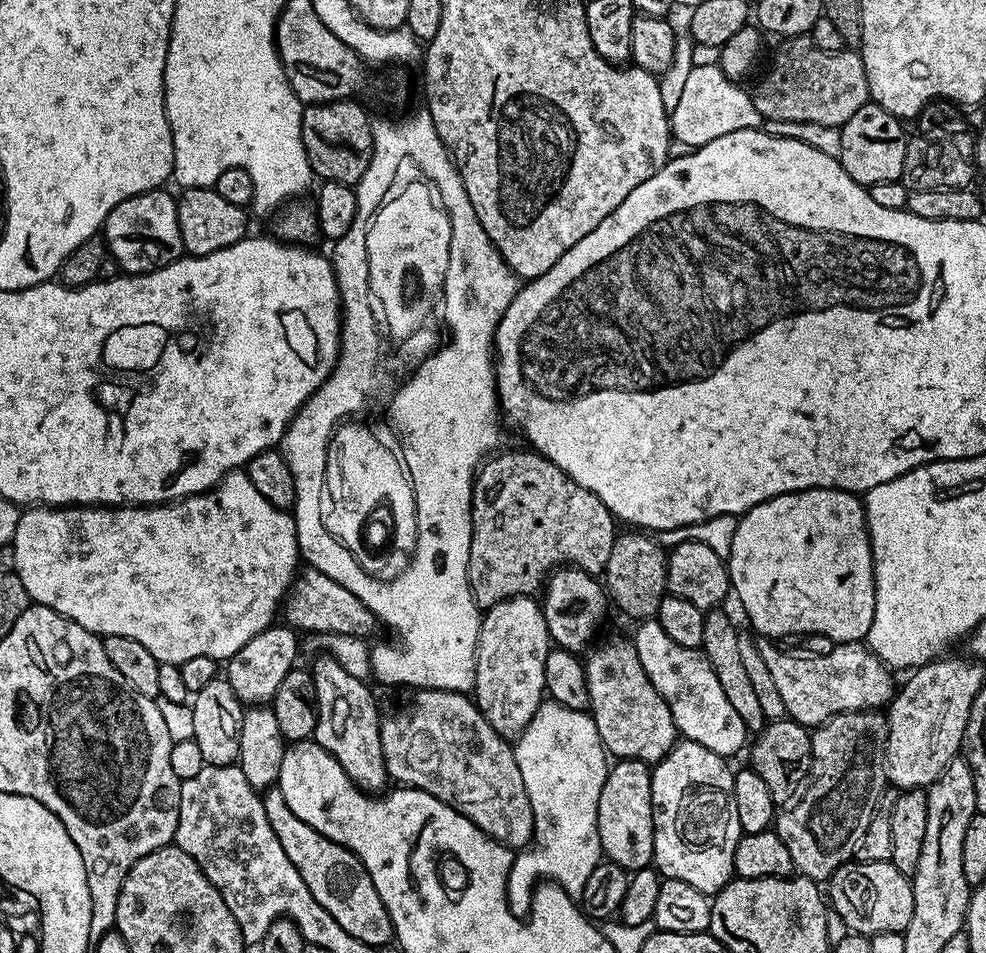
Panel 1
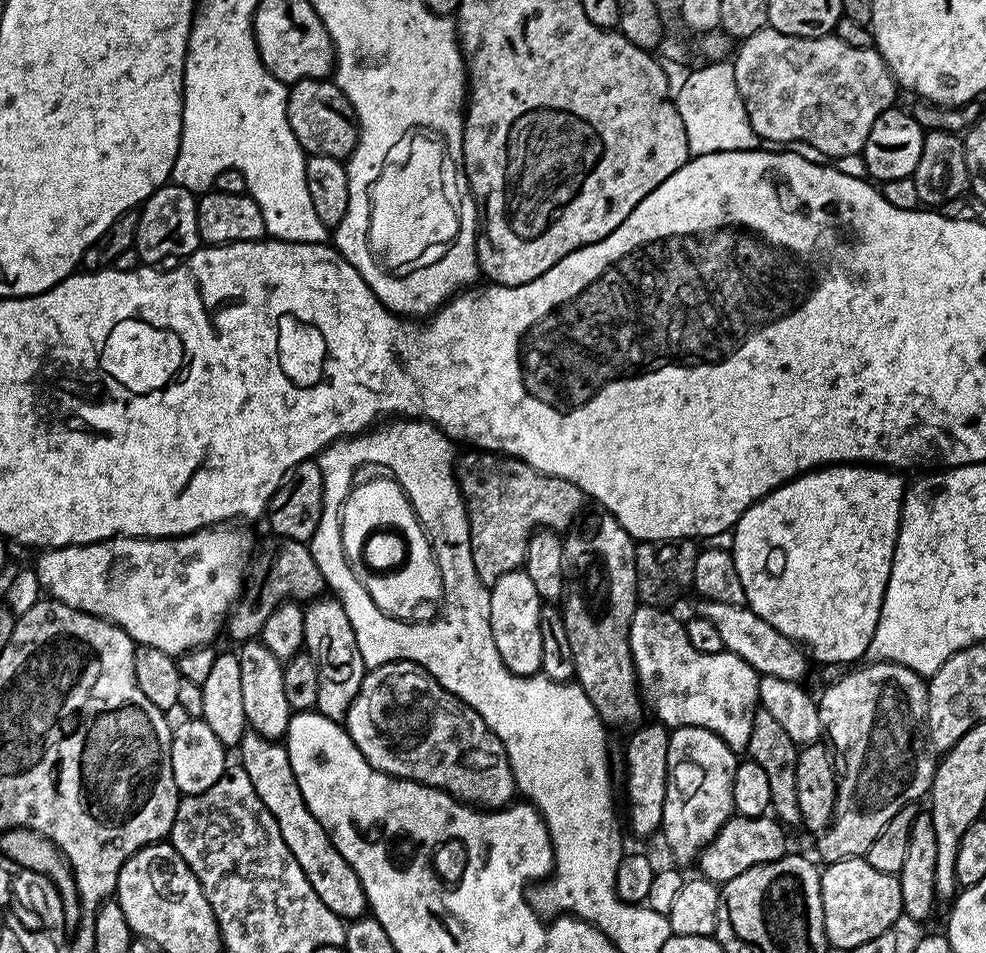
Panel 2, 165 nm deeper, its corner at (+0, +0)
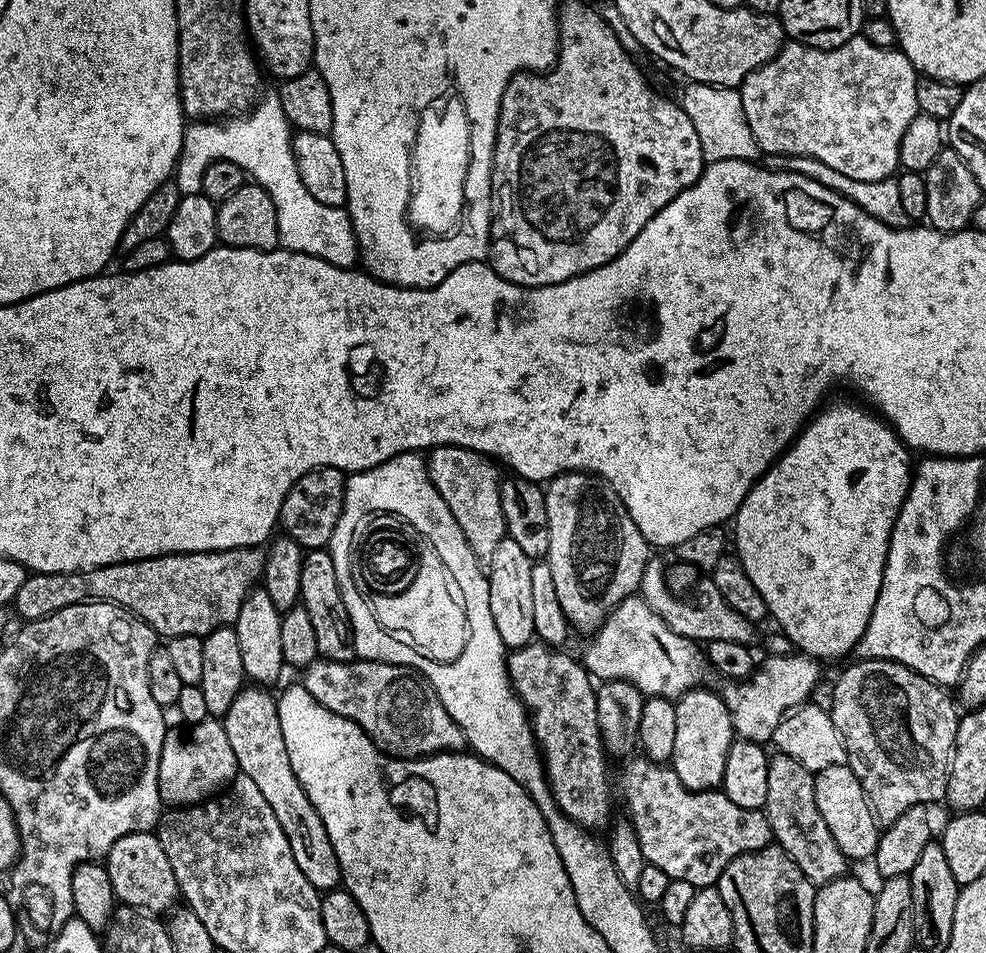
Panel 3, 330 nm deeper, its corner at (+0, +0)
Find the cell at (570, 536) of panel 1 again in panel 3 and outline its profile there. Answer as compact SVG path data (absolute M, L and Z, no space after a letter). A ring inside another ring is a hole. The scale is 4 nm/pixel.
M452 444L431 449L426 459L428 477L430 482L434 482L434 490L438 490L438 494L442 494L442 502L450 506L450 514L454 514L462 535L466 542L470 542L470 550L474 550L481 562L487 562L494 550L498 550L498 542L506 538L500 497L502 473L496 469L499 467L490 456L469 448L456 448Z

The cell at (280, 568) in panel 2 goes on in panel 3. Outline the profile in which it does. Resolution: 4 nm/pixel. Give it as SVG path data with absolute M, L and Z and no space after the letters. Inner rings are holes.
M263 547L231 548L221 552L173 552L170 556L155 556L149 560L127 560L121 564L111 564L101 568L91 568L85 572L34 572L25 575L22 587L14 601L14 612L27 622L46 618L58 610L66 610L66 606L99 602L101 604L117 604L132 612L142 622L146 622L157 637L173 636L209 636L214 630L235 625L238 612L242 610L242 602L257 587L263 577L266 563L266 552Z

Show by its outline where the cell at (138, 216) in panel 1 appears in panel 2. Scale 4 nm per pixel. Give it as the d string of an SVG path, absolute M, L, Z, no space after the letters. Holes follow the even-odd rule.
M171 182L163 184L150 198L140 205L138 211L138 230L136 231L135 248L144 266L160 266L171 256L183 258L193 256L202 246L198 234L197 193L186 190Z

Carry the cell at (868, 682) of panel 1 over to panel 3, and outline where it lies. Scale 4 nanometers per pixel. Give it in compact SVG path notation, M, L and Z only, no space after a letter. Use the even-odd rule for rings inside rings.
M656 558L649 559L646 570L642 574L642 582L638 589L639 595L643 596L644 601L674 630L674 634L682 634L687 640L697 642L707 642L717 640L718 642L738 642L739 644L751 645L752 639L756 636L757 625L751 620L742 618L722 594L718 594L718 586L710 578L704 578L704 581L696 588L696 593L689 600L679 600L672 593L672 588L668 585L668 576L664 573L664 564Z

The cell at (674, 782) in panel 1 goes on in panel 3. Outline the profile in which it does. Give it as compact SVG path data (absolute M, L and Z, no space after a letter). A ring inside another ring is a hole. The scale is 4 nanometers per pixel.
M704 686L691 688L675 701L674 754L670 767L678 774L682 786L691 792L711 792L723 785L726 754L734 739L730 710L719 691L707 692L706 689Z

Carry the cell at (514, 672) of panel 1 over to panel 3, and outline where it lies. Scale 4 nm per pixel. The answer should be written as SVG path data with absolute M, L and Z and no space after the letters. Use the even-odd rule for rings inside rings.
M505 538L498 542L498 550L486 562L490 582L490 614L494 614L494 626L498 626L498 638L502 638L505 649L521 648L533 643L534 630L534 590L530 587L530 570L533 557L522 551L518 542Z

